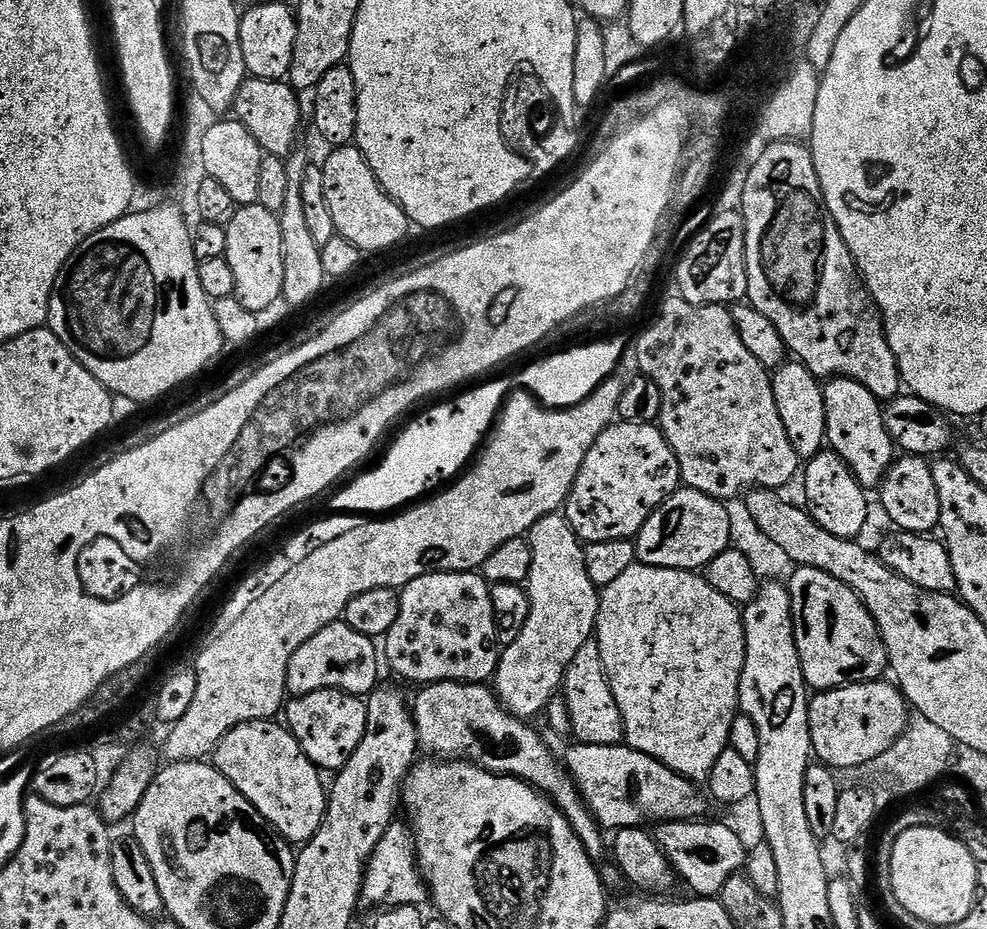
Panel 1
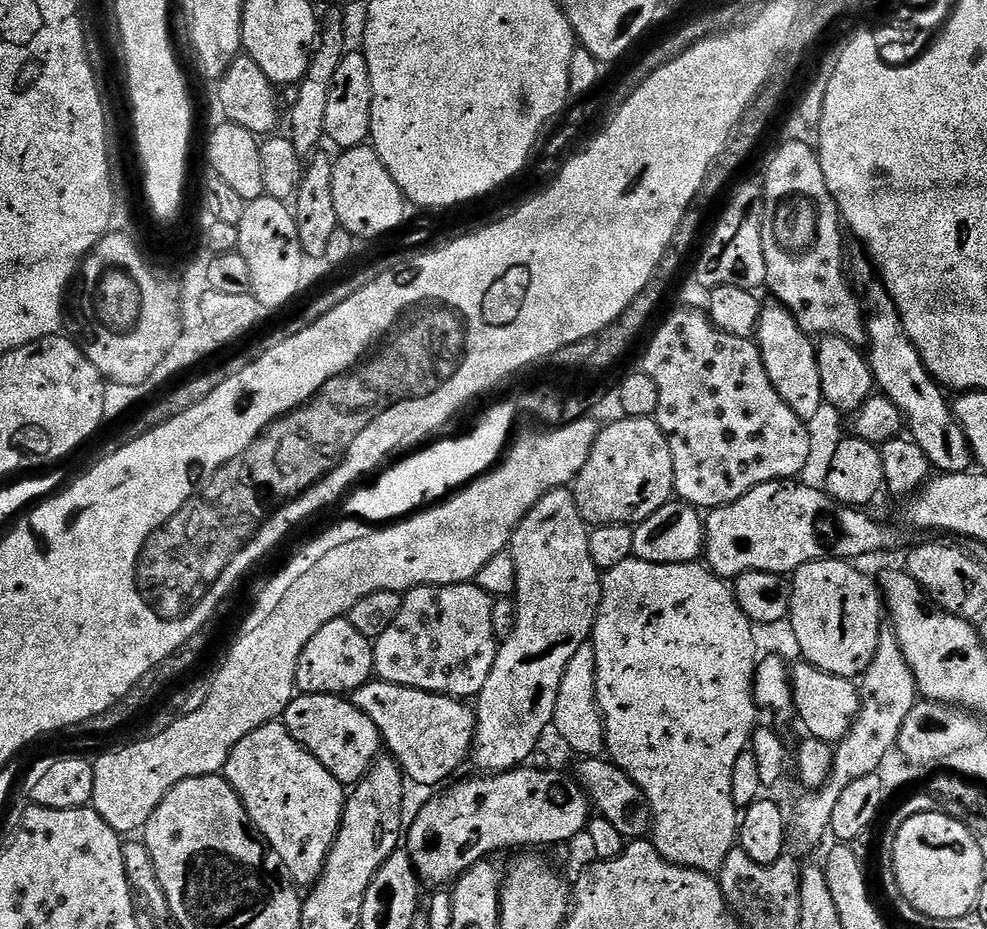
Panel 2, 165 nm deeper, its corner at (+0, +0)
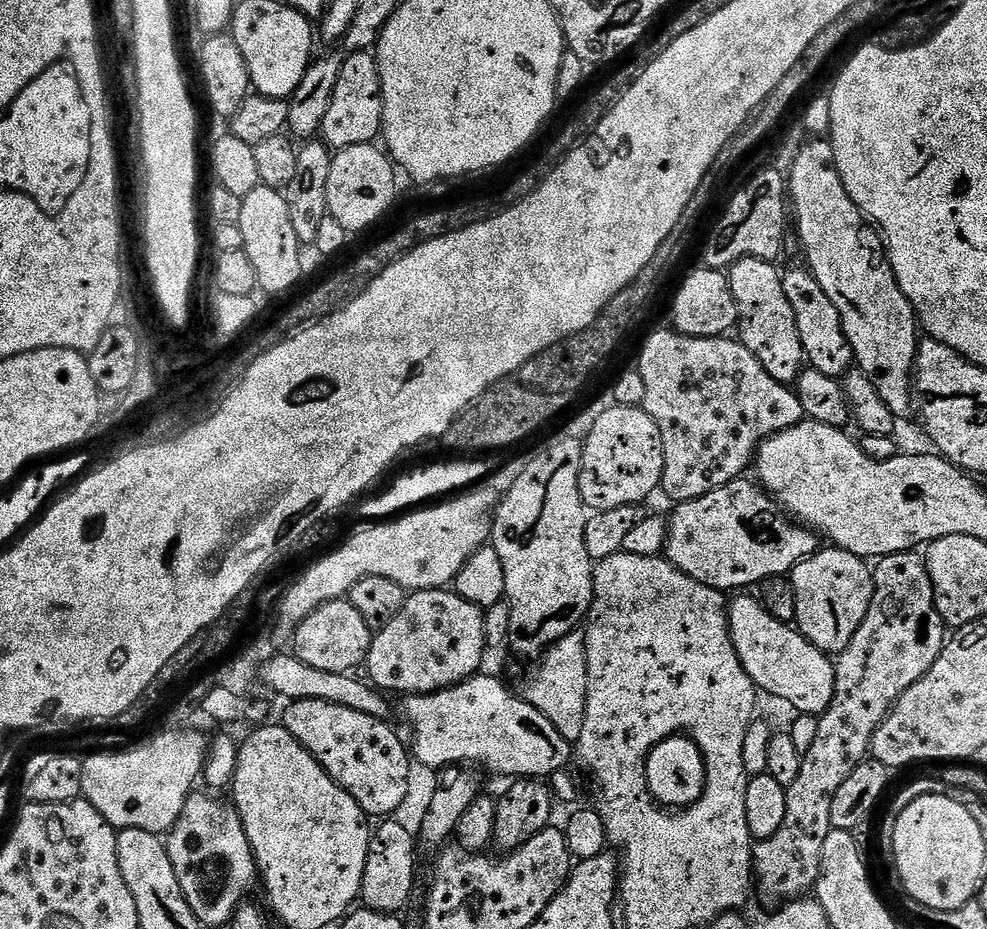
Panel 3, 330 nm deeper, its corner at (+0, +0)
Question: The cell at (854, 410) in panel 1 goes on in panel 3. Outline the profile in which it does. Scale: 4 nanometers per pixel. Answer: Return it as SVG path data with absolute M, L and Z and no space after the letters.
M806 266L792 268L783 273L786 298L790 298L790 306L794 306L794 322L798 322L798 334L802 338L804 359L814 370L827 376L843 378L854 367L852 347L844 337L842 318L838 314L838 306L818 286L814 274Z

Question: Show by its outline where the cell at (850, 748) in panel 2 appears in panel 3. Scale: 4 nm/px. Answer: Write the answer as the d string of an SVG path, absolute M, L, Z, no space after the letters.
M913 550L895 552L883 557L877 564L880 565L875 565L874 568L876 589L872 595L870 610L862 626L858 626L854 638L850 638L850 646L846 646L846 650L835 657L836 693L830 706L819 717L818 734L814 737L810 750L803 753L804 761L798 778L794 778L787 789L786 818L782 822L782 830L778 830L778 834L770 838L755 841L752 846L754 888L757 893L760 891L760 900L768 910L807 897L815 889L822 866L822 846L826 846L826 838L833 829L830 822L830 802L834 802L838 786L842 786L842 782L846 782L846 778L854 774L859 764L869 759L872 739L878 726L888 717L888 712L896 705L898 698L906 690L910 690L910 686L914 686L918 678L926 675L930 666L934 666L946 643L946 625L936 609L927 559L919 551Z

